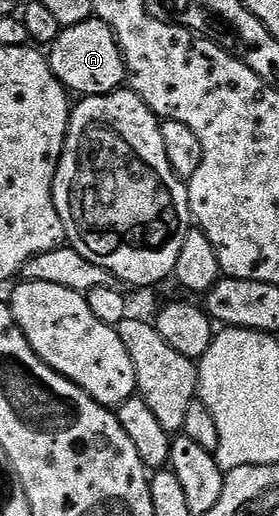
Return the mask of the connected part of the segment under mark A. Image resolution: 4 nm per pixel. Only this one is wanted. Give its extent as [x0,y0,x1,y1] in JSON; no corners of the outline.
[49,16,127,96]

